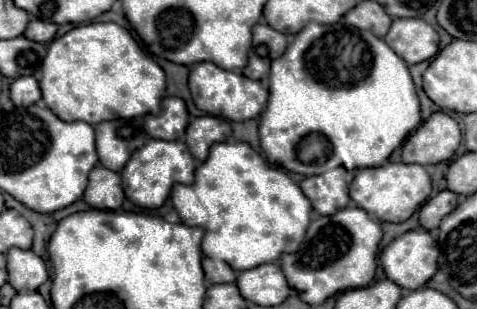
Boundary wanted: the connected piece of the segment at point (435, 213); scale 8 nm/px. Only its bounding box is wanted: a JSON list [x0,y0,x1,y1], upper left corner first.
[419,190,457,230]

